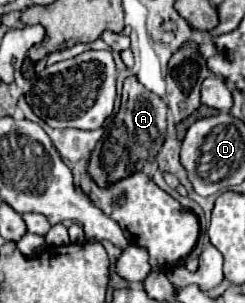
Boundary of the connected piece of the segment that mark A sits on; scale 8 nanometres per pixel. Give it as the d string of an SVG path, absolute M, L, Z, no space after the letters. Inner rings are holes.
M128 77L122 89L120 111L112 119L112 131L108 129L106 135L108 141L102 143L104 153L100 153L100 157L92 157L88 165L90 179L102 189L142 171L156 159L166 137L166 103L158 95L150 93L138 79Z

